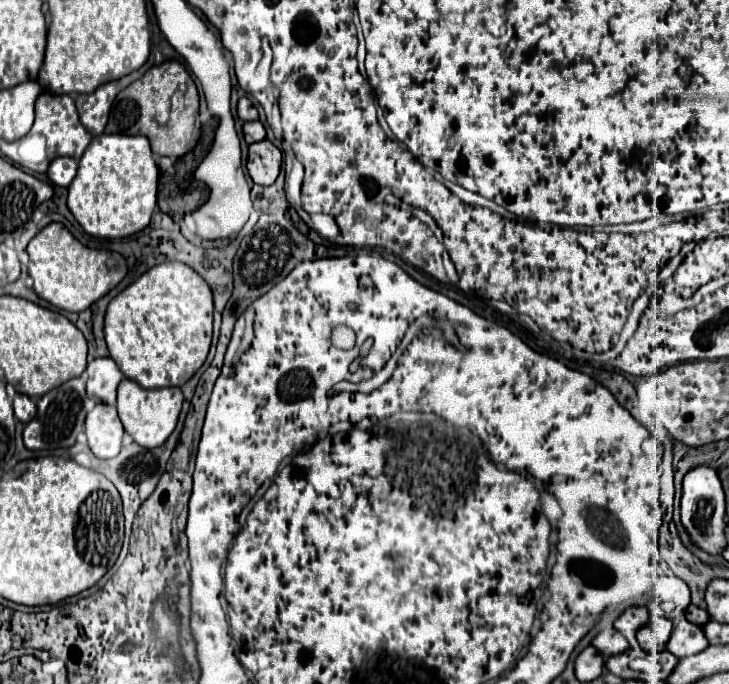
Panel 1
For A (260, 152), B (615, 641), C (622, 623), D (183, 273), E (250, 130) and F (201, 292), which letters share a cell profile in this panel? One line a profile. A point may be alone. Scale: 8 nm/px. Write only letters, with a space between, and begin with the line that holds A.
A
B
C
D F
E

